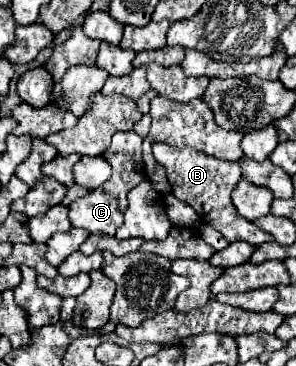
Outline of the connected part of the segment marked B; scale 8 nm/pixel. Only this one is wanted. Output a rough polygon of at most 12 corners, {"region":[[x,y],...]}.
{"region":[[154,143],[172,195],[228,243],[272,241],[232,205],[240,163]]}

